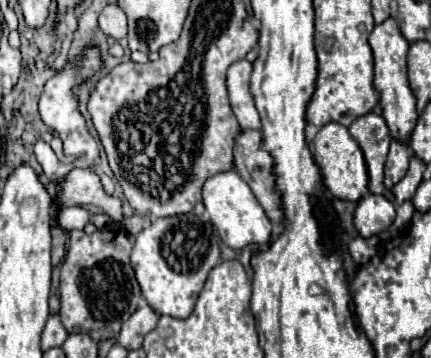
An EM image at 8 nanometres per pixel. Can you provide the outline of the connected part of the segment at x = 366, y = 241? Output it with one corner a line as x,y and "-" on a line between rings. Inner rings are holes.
357,236
357,238
353,238
353,240
349,242
349,254
351,254
351,258
353,258
357,264
365,264
371,256
375,256
375,252
377,252
377,242
379,242
377,236
371,236
371,238
361,238
361,236

